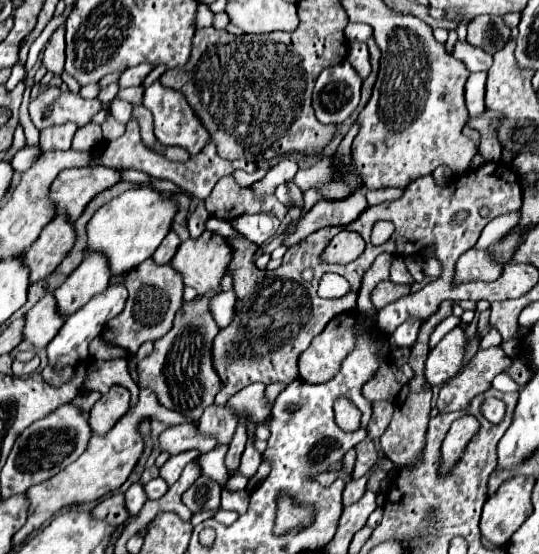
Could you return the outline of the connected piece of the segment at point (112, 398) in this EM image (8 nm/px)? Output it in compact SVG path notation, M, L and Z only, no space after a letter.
M113 386L91 410L91 426L95 434L109 432L115 422L129 410L129 390L123 386Z

